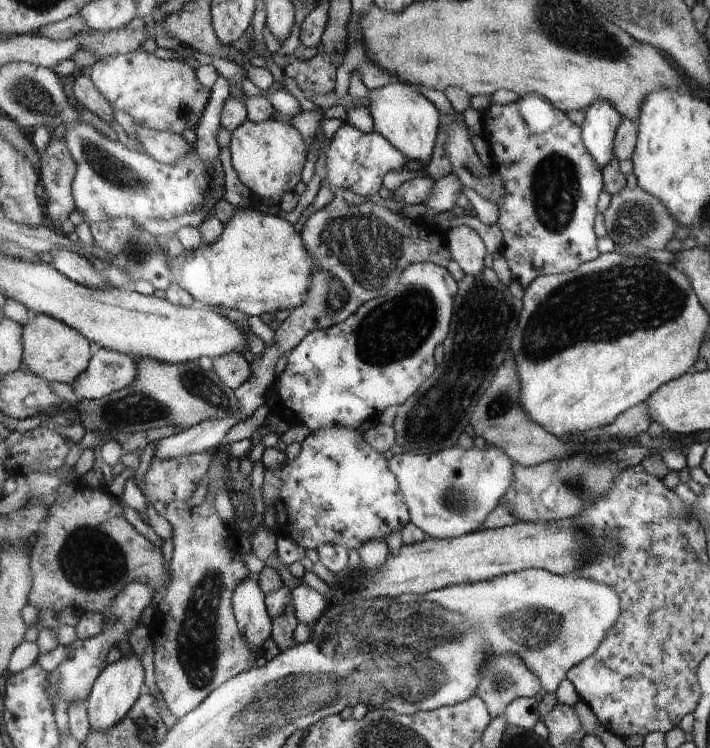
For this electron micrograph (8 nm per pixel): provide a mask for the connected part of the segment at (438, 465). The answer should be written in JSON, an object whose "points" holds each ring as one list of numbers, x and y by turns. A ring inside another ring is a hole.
{"points":[[457,444,450,448,443,449,440,452,434,454,421,454,415,455,412,453,399,453,390,460,388,460,388,468,391,468,391,471,395,473,396,480,398,481,398,486,403,491,404,500,408,503,408,508,410,509,410,519,413,525,416,525,427,537,438,538,438,539,453,539,462,535,470,534,471,532,476,532,480,530,480,526,485,524,488,514,500,504,500,500,503,499,503,496,507,494,508,488,512,486,512,479,514,478,515,472,515,462,511,459,510,456,504,450,491,445,486,445,483,449,480,449,476,446,468,448,468,450,462,450]]}

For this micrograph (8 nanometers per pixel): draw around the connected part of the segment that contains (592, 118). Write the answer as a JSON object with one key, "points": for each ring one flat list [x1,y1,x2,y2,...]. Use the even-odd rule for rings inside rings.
{"points":[[596,100,586,108,582,123,584,148,600,168,604,168,614,156,615,135,620,122,619,110,608,100]]}

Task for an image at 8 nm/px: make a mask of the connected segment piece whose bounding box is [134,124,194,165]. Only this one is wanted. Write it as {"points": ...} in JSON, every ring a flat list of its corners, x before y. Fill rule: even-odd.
{"points":[[134,124,136,138,142,144,142,150,154,160,162,164,174,164,183,159,184,155,190,155,194,145,188,144,182,135,170,131,157,131,152,128,144,128,140,124]]}

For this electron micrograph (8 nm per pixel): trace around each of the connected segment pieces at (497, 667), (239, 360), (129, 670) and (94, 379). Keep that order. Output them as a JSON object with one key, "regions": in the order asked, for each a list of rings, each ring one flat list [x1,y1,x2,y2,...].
{"regions":[[[508,652,502,656,490,656,480,668,480,697,491,712,492,718,500,716,504,708,518,696,536,696,542,690,539,677,524,664,522,658]],[[228,352,212,358,214,372,233,391,251,378,251,365,240,352]],[[129,652,128,655,121,655,116,662,108,663,103,672,100,672,100,676,96,678,90,695,86,699,91,728,98,732,106,732,114,724,118,724,130,712,144,689,144,668,137,654]],[[95,348,87,370,76,376,71,388,81,400,98,400,126,388,136,380,137,360,104,348]]]}

